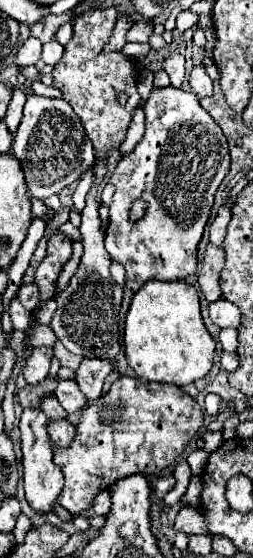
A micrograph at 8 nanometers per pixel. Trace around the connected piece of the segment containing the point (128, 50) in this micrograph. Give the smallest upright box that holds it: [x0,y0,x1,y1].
[121,43,150,58]

